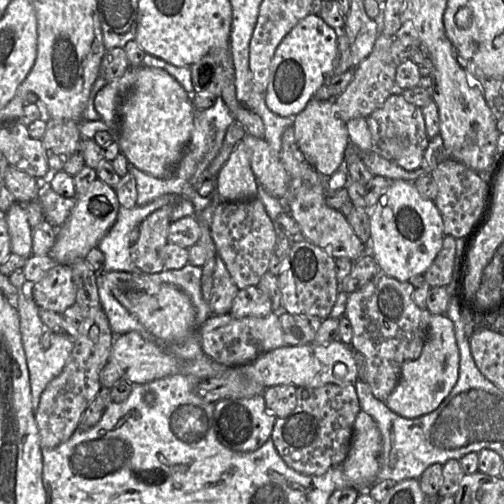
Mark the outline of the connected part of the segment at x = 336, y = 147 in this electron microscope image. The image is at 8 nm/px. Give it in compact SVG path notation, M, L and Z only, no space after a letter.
M312 98L294 118L296 143L306 161L324 178L337 172L344 160L345 150L350 143L346 123L333 112L332 100L319 101Z

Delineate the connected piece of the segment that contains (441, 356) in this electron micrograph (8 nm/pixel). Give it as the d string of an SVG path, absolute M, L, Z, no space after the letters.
M431 314L428 338L421 355L416 360L406 361L399 381L387 397L387 407L404 418L418 418L437 409L449 395L459 377L460 354L455 337L454 323L446 314Z

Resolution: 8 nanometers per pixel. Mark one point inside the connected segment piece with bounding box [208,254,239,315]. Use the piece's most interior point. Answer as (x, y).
(224, 290)

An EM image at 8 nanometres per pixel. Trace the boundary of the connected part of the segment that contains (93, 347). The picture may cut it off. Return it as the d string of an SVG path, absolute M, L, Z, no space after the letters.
M101 307L92 308L82 322L79 335L74 340L74 346L65 367L41 393L35 411L41 449L60 445L78 429L81 416L101 388L100 372L108 361L115 336L104 310Z

